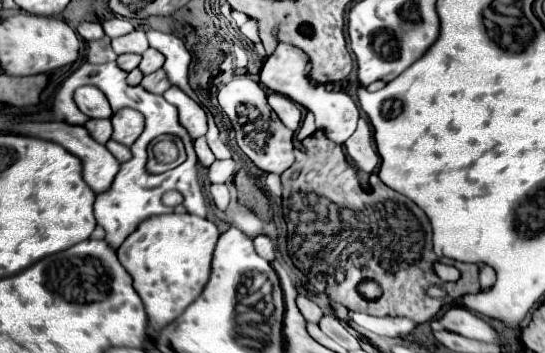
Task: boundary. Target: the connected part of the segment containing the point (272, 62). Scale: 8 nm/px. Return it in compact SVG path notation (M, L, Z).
M279 43L275 53L271 57L267 57L267 61L261 69L261 83L267 89L283 93L289 99L293 99L295 103L313 111L317 127L323 129L325 135L339 145L343 145L343 141L347 141L347 137L351 137L353 129L357 129L357 121L359 121L357 103L343 91L331 91L329 93L329 91L325 91L325 85L315 83L309 77L309 57L305 55L305 51L301 51L289 43Z

